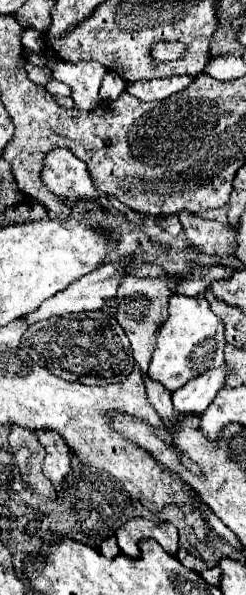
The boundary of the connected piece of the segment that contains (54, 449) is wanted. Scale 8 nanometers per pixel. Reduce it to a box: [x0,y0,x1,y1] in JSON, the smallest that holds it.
[36,430,72,492]

